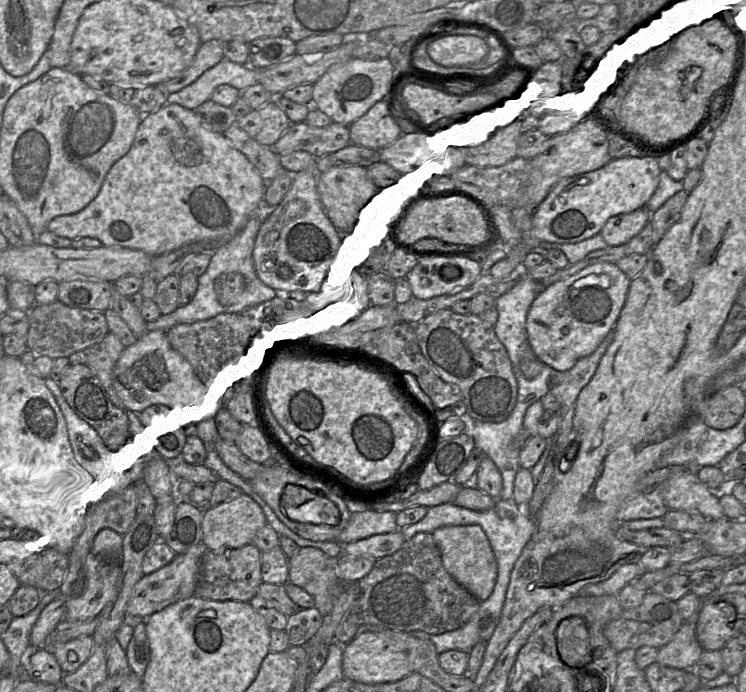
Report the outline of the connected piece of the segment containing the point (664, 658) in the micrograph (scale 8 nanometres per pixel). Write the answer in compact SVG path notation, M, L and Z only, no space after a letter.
M685 621L673 639L658 650L656 662L670 668L690 670L704 649L696 638L695 622Z

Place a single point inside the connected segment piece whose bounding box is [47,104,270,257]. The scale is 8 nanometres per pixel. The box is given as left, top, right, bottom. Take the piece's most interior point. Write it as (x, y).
(181, 184)

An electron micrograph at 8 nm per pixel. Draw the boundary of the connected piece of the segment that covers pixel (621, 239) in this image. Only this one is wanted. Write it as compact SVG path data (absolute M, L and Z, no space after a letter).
M646 206L631 213L609 218L599 233L611 247L627 244L650 221L651 212Z

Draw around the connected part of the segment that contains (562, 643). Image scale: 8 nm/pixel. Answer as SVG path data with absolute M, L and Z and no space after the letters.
M575 616L563 620L556 629L557 649L561 661L582 669L592 661L592 647L586 622Z

